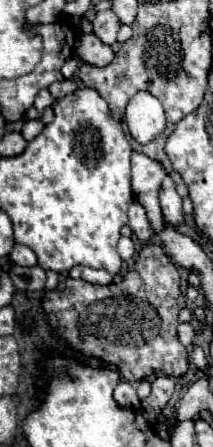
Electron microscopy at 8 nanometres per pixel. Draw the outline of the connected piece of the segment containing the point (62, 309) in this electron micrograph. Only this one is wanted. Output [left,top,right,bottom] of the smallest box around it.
[42,244,188,382]

